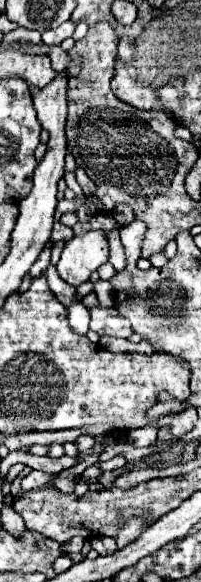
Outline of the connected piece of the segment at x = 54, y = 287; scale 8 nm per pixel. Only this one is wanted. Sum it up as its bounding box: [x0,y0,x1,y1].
[46,266,80,306]

